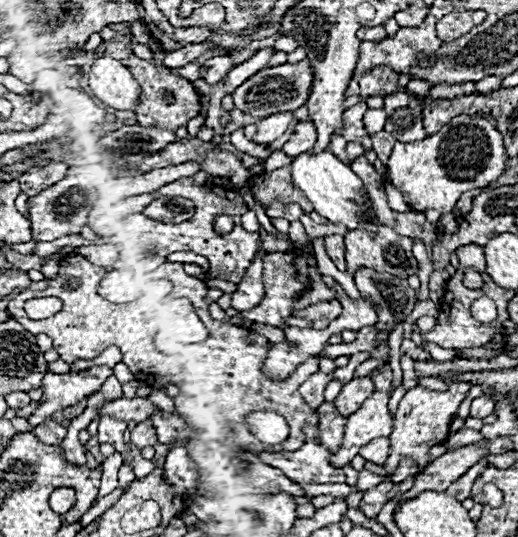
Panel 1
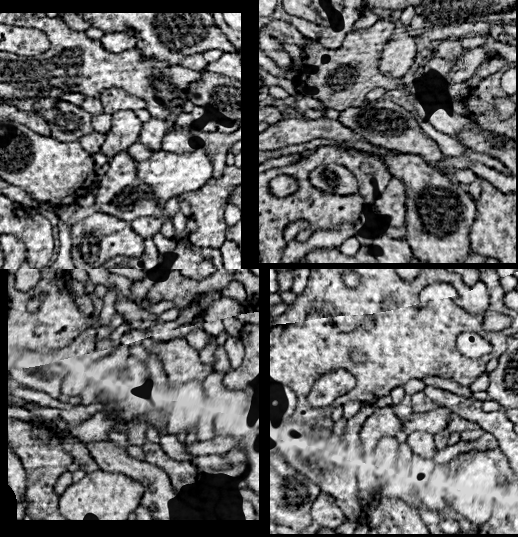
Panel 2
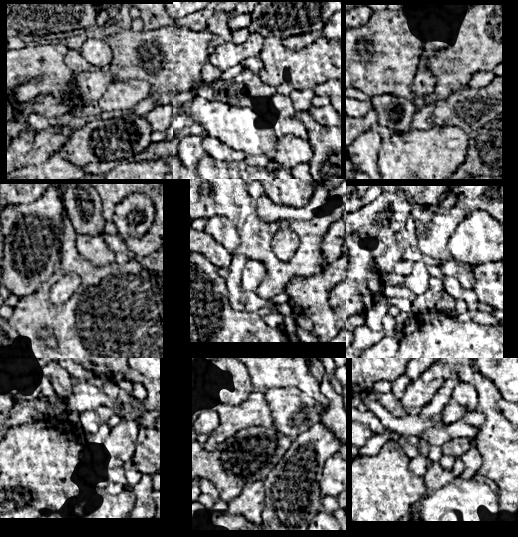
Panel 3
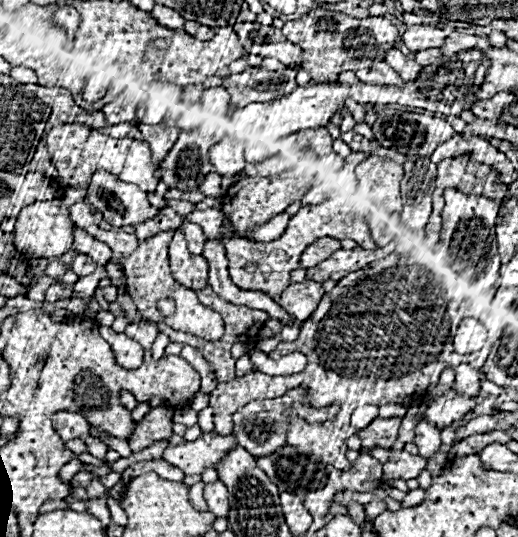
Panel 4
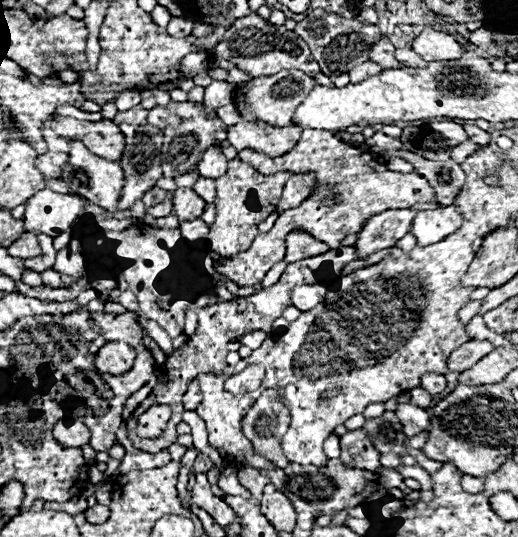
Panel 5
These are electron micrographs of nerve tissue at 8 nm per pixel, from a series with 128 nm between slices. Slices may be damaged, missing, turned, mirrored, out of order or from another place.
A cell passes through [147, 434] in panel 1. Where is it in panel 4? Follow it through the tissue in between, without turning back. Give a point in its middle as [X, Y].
[404, 465]

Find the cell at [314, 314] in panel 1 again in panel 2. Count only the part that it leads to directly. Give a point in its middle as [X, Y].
[172, 287]

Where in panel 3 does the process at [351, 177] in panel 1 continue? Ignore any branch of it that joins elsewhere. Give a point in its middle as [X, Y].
[241, 129]

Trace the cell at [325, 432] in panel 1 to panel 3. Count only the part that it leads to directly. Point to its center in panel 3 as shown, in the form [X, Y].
[292, 413]

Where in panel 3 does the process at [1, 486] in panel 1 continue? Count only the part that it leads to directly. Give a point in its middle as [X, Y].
[38, 462]

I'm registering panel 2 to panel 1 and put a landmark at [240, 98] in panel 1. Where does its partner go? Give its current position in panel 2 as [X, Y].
[265, 85]

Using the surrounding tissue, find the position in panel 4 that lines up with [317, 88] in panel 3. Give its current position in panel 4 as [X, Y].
[185, 83]

